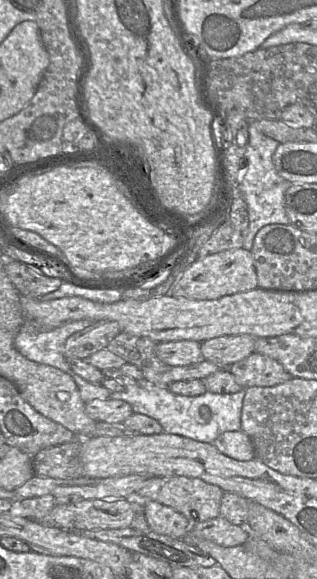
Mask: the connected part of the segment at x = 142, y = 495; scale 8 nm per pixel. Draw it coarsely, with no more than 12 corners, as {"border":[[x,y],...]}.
{"border":[[148,478],[136,499],[190,523],[220,516],[224,490],[199,478]]}

